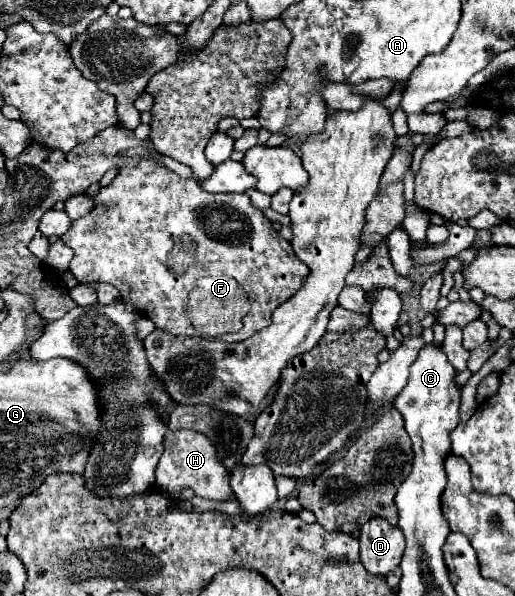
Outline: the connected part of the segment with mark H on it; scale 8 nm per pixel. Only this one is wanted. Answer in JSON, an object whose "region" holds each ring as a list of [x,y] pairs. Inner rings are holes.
{"region":[[[190,429],[166,433],[164,455],[156,467],[156,485],[168,495],[176,495],[182,489],[192,489],[194,495],[202,499],[214,499],[214,501],[234,499],[230,487],[230,473],[218,459],[216,447],[206,435]]]}

